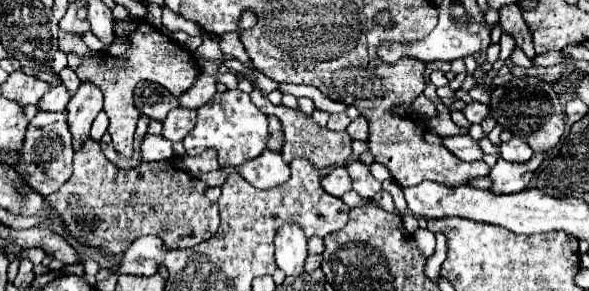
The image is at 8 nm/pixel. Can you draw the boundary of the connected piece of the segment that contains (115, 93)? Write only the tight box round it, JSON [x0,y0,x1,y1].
[58,21,200,157]

